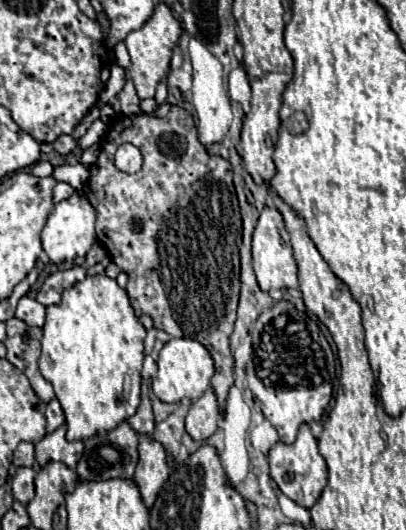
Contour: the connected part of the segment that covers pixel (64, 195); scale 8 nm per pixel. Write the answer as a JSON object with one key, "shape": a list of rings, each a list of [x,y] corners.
{"shape":[[[58,183],[58,185],[54,187],[54,205],[60,203],[60,201],[64,201],[64,199],[68,199],[68,197],[72,197],[72,195],[74,195],[74,187],[72,187],[72,185],[68,185],[68,183]]]}

